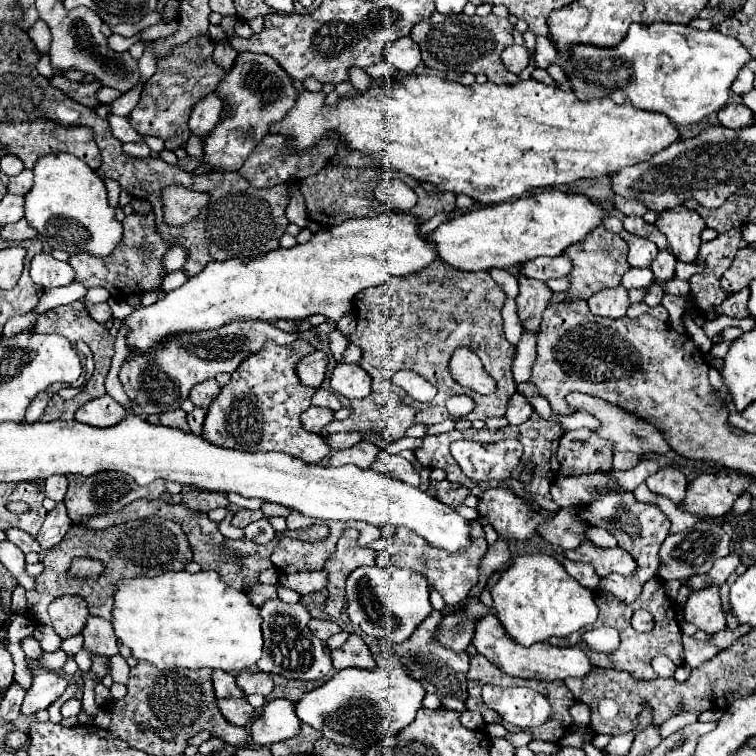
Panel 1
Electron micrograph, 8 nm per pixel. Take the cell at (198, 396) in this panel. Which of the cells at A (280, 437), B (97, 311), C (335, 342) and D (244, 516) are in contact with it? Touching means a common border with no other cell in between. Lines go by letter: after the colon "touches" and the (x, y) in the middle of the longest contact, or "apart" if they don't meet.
A: touches (214, 398)
B: apart
C: apart
D: apart

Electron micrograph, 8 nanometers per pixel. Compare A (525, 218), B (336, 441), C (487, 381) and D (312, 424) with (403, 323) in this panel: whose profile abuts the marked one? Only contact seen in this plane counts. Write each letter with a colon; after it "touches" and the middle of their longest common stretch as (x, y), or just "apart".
A: touches (460, 269)
B: touches (347, 431)
C: touches (450, 358)
D: touches (325, 426)

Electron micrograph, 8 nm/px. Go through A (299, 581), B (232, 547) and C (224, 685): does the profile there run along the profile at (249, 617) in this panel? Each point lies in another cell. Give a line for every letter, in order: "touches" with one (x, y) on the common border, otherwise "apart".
A: apart
B: touches (223, 580)
C: touches (224, 670)

